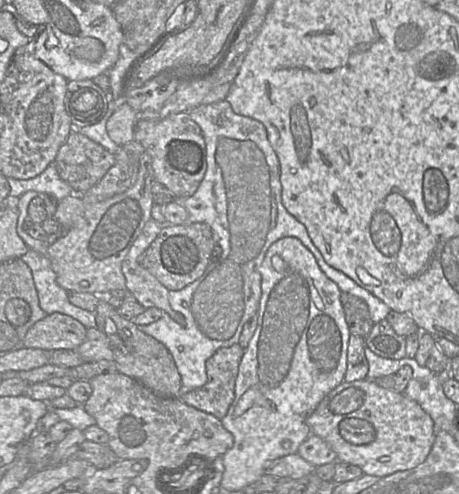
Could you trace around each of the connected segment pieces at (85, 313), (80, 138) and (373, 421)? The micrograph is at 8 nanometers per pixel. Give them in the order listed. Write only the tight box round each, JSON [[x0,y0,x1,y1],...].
[[21,249,97,329],[55,127,115,195],[306,379,435,477]]

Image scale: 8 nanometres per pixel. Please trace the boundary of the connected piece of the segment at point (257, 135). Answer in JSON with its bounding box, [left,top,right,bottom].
[139,99,391,397]

